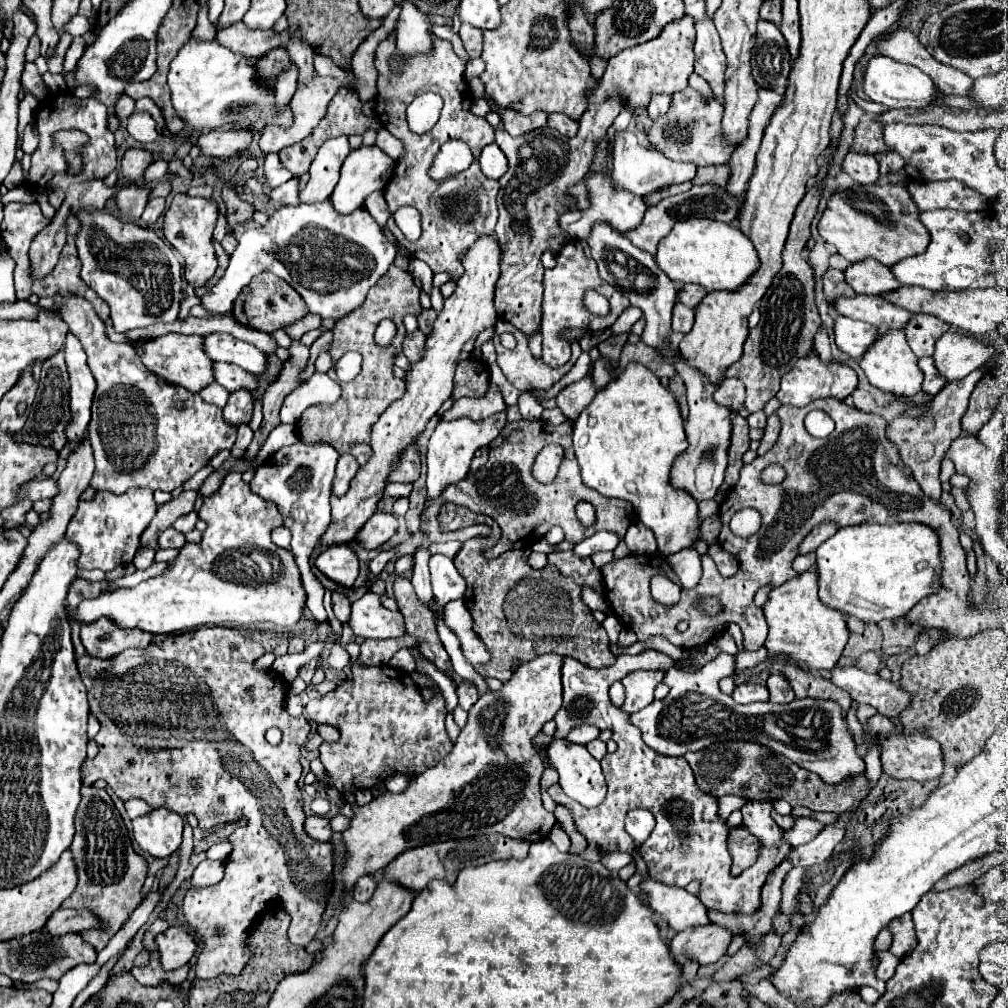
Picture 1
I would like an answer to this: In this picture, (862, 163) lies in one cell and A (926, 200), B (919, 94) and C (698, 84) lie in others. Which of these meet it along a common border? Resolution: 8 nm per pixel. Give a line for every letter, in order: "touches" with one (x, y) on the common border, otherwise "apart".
A: apart
B: apart
C: apart

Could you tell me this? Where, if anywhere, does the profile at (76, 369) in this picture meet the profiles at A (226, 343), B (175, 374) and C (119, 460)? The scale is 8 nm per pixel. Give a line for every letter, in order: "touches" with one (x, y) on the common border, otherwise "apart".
A: apart
B: apart
C: touches (91, 373)

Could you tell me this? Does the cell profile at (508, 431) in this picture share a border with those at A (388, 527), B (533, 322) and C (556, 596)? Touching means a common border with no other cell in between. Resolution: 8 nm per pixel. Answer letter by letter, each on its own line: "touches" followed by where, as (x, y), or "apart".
A: apart
B: apart
C: touches (496, 522)

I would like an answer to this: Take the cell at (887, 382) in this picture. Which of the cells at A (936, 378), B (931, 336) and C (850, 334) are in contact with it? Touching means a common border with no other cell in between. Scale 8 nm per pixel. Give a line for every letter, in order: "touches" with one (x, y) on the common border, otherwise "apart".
A: touches (919, 368)
B: touches (909, 346)
C: touches (871, 345)

